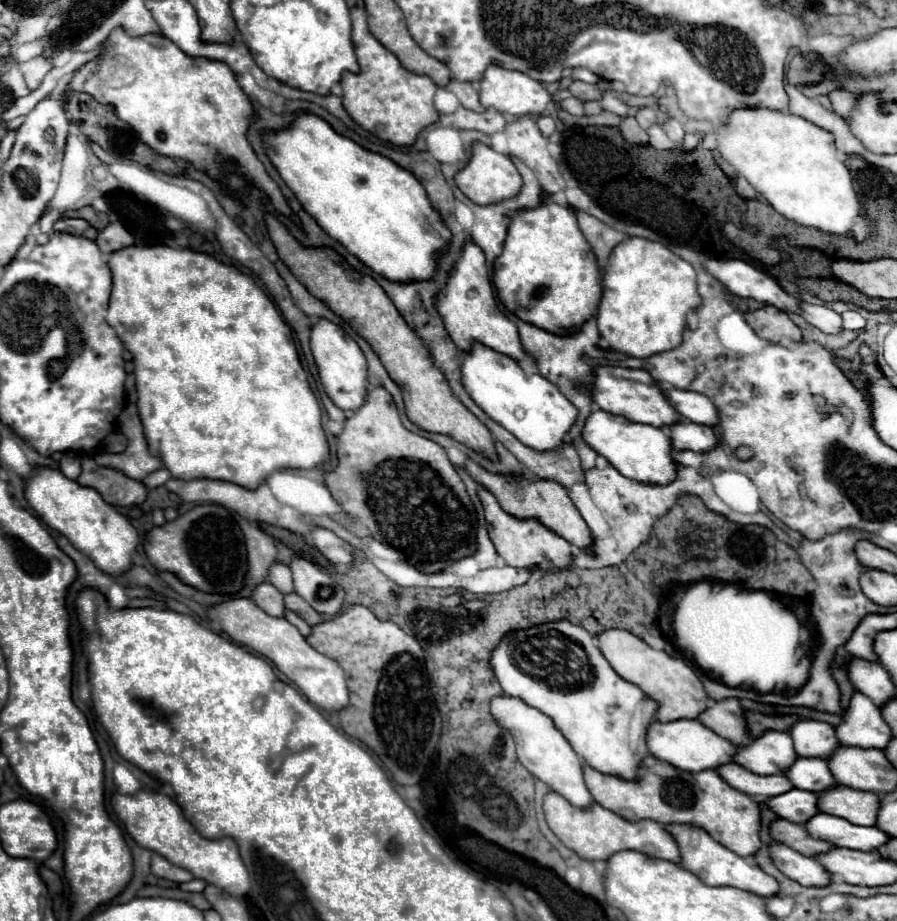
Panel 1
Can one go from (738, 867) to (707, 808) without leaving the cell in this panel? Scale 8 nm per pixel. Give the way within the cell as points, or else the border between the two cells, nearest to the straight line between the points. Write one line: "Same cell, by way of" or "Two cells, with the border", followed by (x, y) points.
Two cells, with the border (664, 825), (679, 824), (702, 828), (716, 842), (720, 842), (728, 850), (732, 850), (732, 852), (736, 852), (740, 856), (752, 858)

